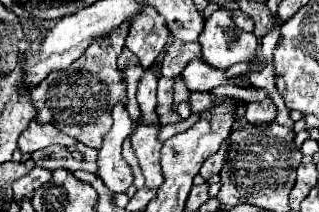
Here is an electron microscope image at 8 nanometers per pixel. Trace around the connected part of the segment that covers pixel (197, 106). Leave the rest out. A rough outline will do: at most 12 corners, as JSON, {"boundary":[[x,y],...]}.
{"boundary":[[192,93],[192,113],[202,113],[220,103],[210,93]]}

